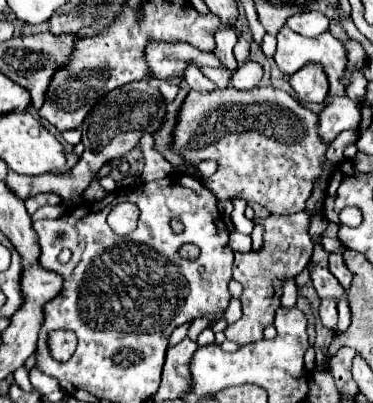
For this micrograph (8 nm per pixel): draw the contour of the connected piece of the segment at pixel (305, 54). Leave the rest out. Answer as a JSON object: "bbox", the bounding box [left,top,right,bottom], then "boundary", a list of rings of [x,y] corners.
{"bbox":[273,26,347,98],"boundary":[[[283,26],[283,30],[279,30],[279,34],[277,34],[277,50],[275,50],[273,60],[277,62],[279,70],[283,70],[285,74],[293,74],[293,72],[297,72],[301,66],[305,66],[305,64],[309,64],[309,62],[319,62],[319,64],[323,64],[323,68],[325,68],[325,72],[327,72],[327,78],[329,78],[329,84],[331,84],[329,98],[331,98],[333,94],[345,94],[343,84],[339,82],[339,78],[341,78],[341,74],[343,74],[343,70],[345,70],[345,66],[347,66],[345,48],[343,48],[343,44],[341,44],[337,38],[333,38],[329,32],[323,32],[323,34],[317,36],[317,38],[303,38],[301,34],[295,34],[291,28]]]}

